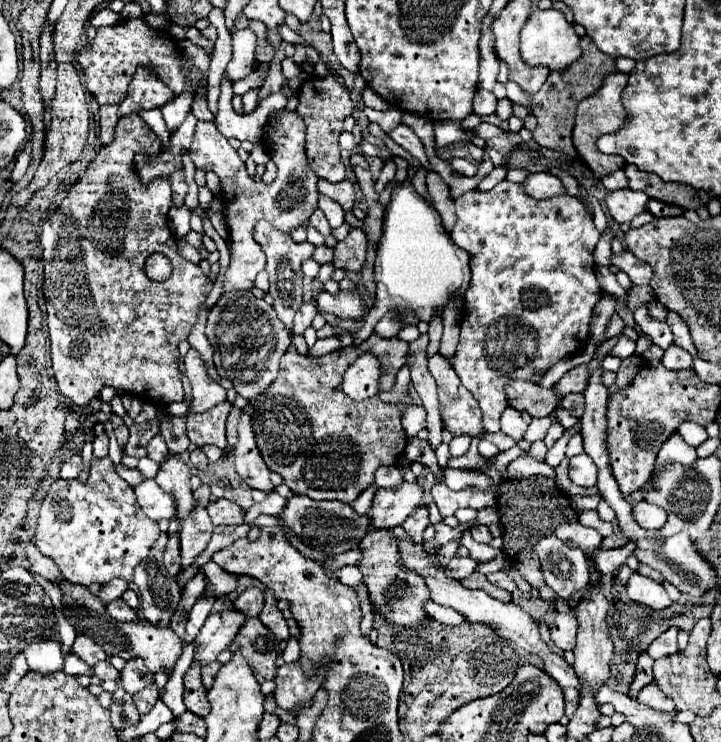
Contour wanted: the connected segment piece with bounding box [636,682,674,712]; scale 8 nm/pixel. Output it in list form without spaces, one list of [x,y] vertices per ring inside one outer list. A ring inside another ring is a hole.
[[[652,682],[648,686],[644,686],[640,692],[638,692],[638,702],[654,708],[654,710],[660,710],[660,712],[670,712],[674,710],[674,702]]]

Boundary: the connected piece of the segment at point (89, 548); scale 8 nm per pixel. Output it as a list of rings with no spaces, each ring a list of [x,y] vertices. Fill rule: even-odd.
[[[106,456],[92,460],[86,484],[78,480],[56,480],[52,484],[40,508],[34,544],[56,562],[66,580],[88,586],[94,582],[106,584],[112,578],[130,582],[134,568],[148,556],[158,534],[158,524],[142,512],[132,486],[116,474],[114,462]],[[104,542],[108,542],[106,548],[102,548]]]

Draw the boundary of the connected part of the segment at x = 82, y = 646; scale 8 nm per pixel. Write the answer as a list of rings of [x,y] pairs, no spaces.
[[[80,634],[72,646],[72,654],[76,654],[80,660],[84,660],[88,666],[94,666],[100,660],[106,660],[106,652],[86,634]]]

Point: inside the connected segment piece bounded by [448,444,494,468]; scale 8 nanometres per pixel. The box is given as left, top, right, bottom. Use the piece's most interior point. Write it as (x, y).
(472, 459)

